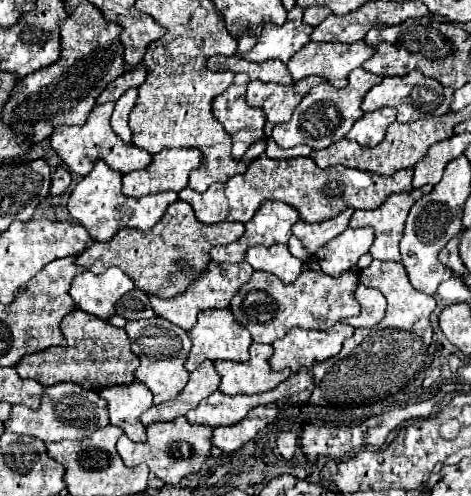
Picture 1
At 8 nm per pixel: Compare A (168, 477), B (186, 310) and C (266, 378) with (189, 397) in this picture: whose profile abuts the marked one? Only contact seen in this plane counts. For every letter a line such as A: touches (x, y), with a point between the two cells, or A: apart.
A: touches (165, 421)
B: apart
C: touches (219, 374)

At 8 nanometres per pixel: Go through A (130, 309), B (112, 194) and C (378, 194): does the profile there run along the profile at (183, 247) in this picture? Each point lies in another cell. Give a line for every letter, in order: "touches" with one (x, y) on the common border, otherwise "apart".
A: touches (141, 290)
B: touches (136, 227)
C: touches (207, 223)

